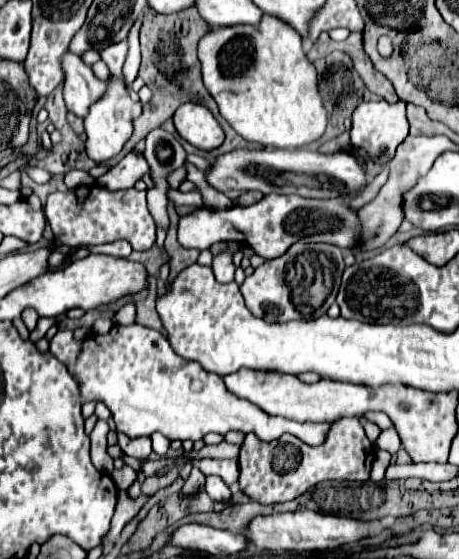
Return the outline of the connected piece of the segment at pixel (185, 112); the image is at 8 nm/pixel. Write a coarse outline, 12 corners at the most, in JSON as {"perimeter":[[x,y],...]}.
{"perimeter":[[202,104],[174,114],[178,134],[196,148],[214,150],[224,130]]}

